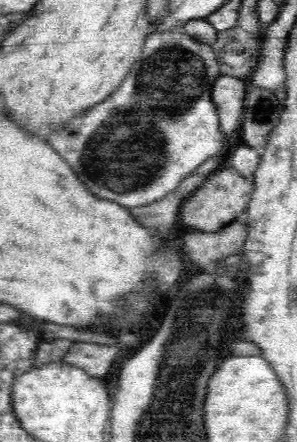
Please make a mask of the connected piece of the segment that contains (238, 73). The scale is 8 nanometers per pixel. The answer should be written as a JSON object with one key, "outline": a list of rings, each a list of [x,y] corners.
{"outline":[[[238,25],[226,31],[218,31],[213,50],[221,60],[220,74],[244,79],[257,64],[261,45],[258,39]]]}

